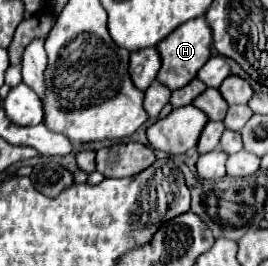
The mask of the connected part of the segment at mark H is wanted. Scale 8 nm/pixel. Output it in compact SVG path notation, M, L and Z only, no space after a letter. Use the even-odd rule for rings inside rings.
M204 17L182 23L178 29L174 29L174 33L170 33L170 37L166 37L166 41L160 41L156 45L156 49L158 49L160 57L162 57L162 67L160 67L156 79L162 85L166 85L168 89L172 89L172 91L184 87L186 83L190 83L196 77L198 69L208 61L210 45L212 45L212 31L206 25Z

